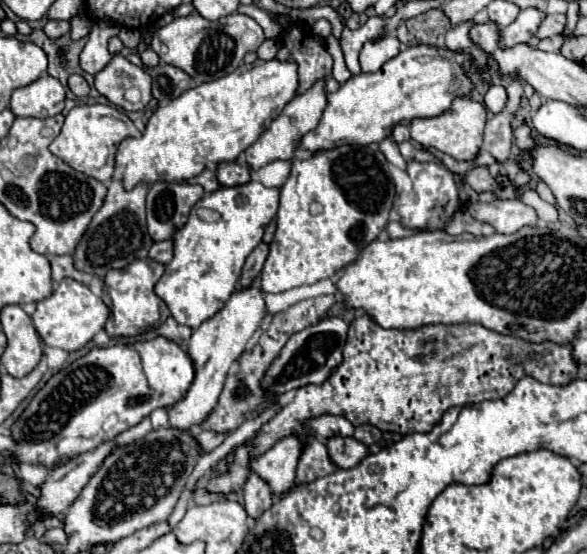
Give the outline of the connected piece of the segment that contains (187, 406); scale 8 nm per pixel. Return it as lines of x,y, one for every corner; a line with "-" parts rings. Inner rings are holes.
256,287
238,289
230,295
228,303
216,317
204,321
192,333
192,337
186,345
186,353
190,355
190,359
194,363
194,381
192,381
188,393
178,403
166,407
170,427
178,427
180,431
190,431
194,425
202,425
206,421
206,415
210,415
210,411
218,403
218,395
224,387
228,369
244,353
246,341
252,337
252,333
256,331
256,327
260,325
264,315
266,315
266,303
264,303
262,291

